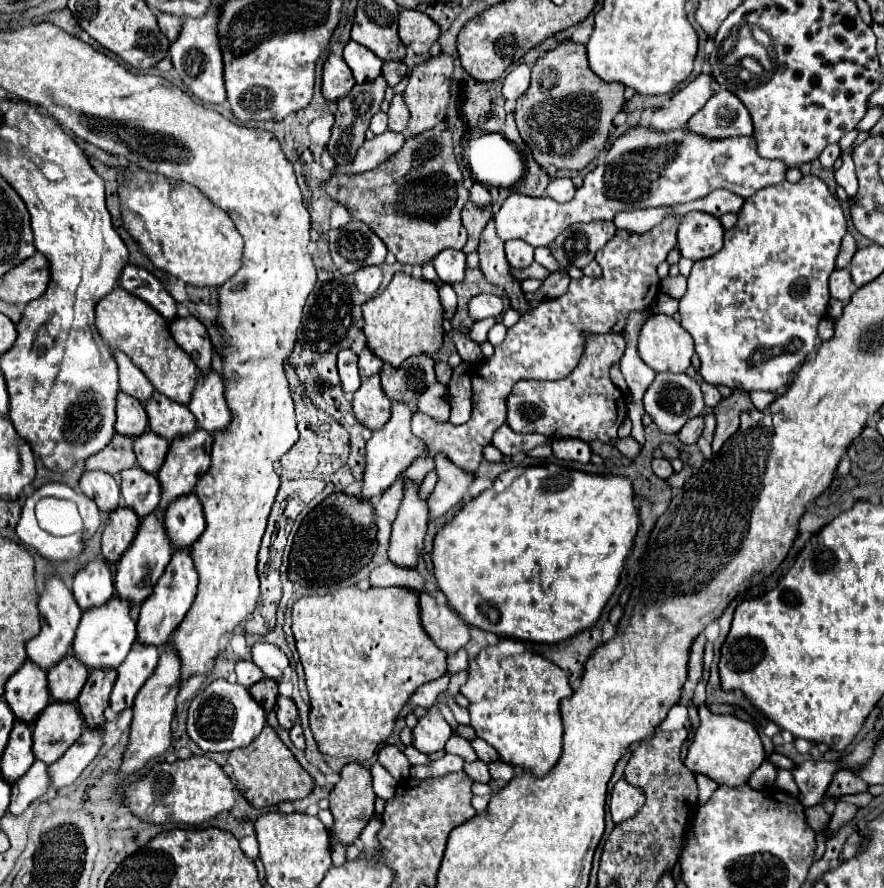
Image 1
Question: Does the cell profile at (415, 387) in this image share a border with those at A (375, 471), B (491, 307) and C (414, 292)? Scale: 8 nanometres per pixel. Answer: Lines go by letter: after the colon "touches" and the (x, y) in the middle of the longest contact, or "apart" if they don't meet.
A: touches (401, 402)
B: apart
C: touches (406, 359)

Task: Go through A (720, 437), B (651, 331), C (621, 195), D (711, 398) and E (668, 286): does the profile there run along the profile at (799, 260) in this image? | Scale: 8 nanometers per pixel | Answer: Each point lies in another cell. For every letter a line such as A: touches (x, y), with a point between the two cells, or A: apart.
A: touches (741, 389)
B: touches (689, 334)
C: touches (765, 187)
D: touches (707, 382)
E: touches (685, 290)

